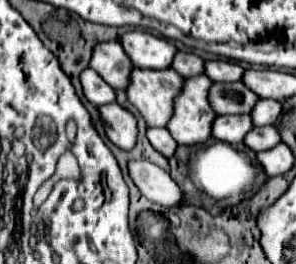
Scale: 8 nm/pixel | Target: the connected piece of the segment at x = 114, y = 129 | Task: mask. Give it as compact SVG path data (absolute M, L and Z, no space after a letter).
M117 102L101 106L99 112L101 112L101 120L105 124L105 132L107 132L109 140L123 150L133 150L137 144L135 116L129 110L121 108Z

